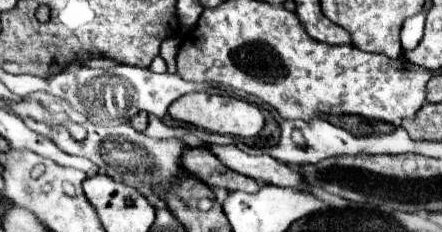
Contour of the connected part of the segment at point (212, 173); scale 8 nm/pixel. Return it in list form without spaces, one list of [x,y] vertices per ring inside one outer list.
[[[189,147],[181,153],[181,167],[199,177],[209,187],[223,187],[227,191],[245,191],[255,193],[259,189],[259,183],[251,177],[243,177],[219,163],[207,149],[203,147]]]

